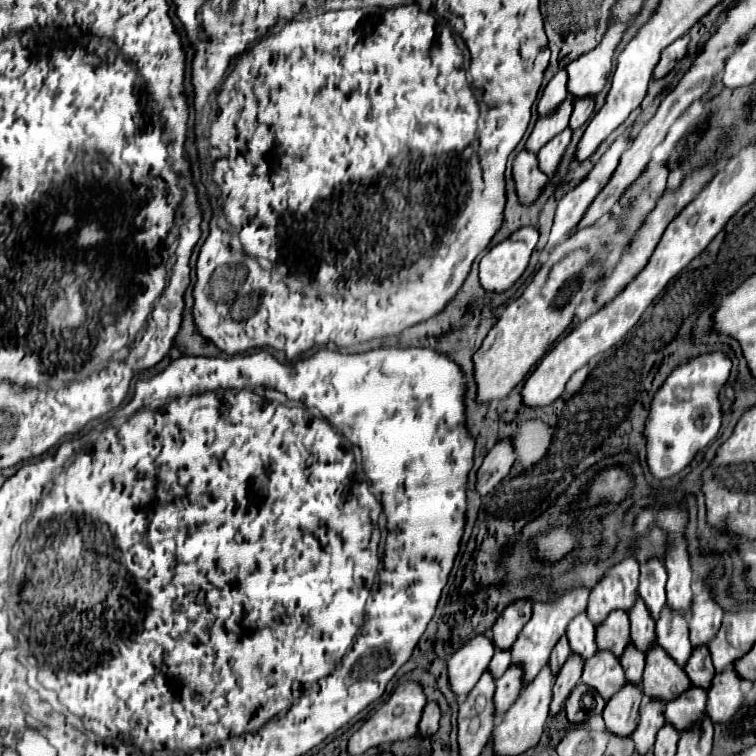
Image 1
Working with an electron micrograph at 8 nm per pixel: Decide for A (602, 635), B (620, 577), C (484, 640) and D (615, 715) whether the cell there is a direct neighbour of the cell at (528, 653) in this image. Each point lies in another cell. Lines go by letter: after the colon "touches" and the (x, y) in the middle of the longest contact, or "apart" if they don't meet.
A: apart
B: touches (587, 599)
C: apart
D: apart

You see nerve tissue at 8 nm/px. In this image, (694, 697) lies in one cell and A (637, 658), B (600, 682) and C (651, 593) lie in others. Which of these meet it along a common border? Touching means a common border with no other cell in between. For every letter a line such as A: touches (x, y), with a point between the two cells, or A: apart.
A: apart
B: apart
C: apart

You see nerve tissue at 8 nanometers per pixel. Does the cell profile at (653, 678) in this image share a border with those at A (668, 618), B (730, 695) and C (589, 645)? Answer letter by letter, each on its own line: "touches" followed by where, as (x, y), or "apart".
A: touches (668, 654)
B: apart
C: apart

